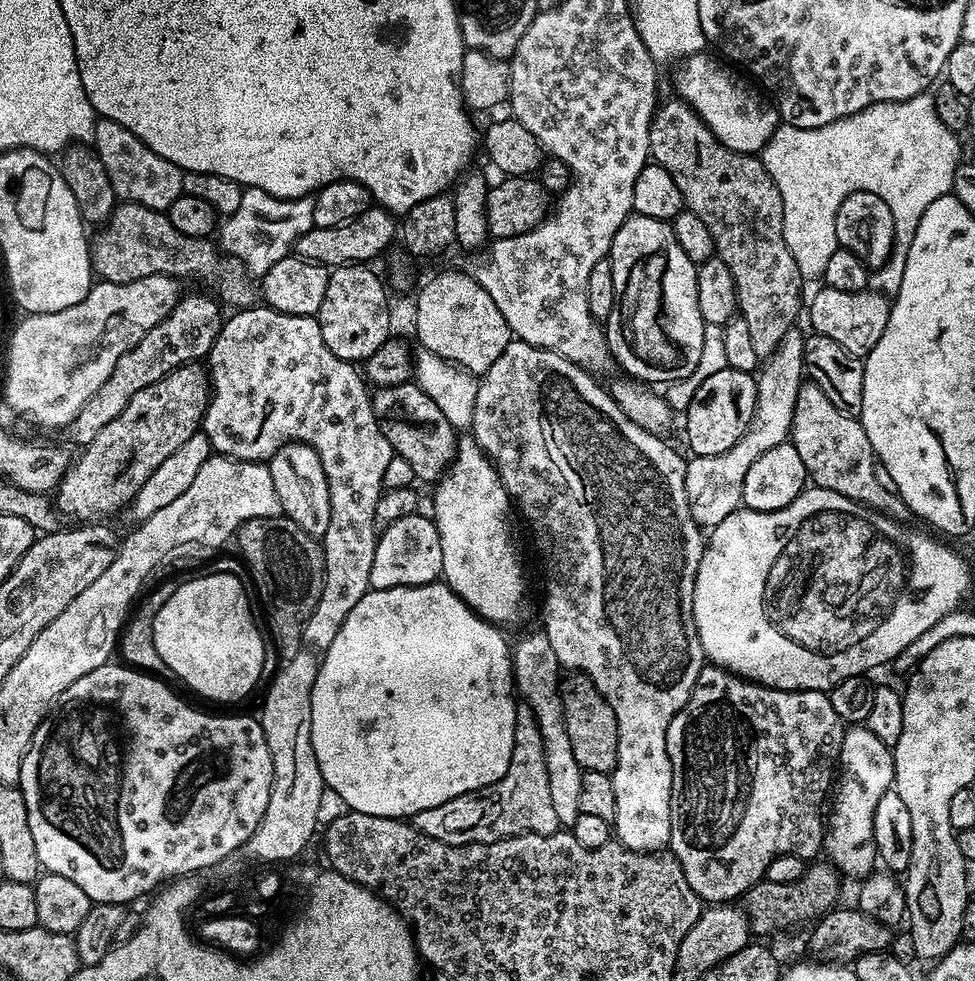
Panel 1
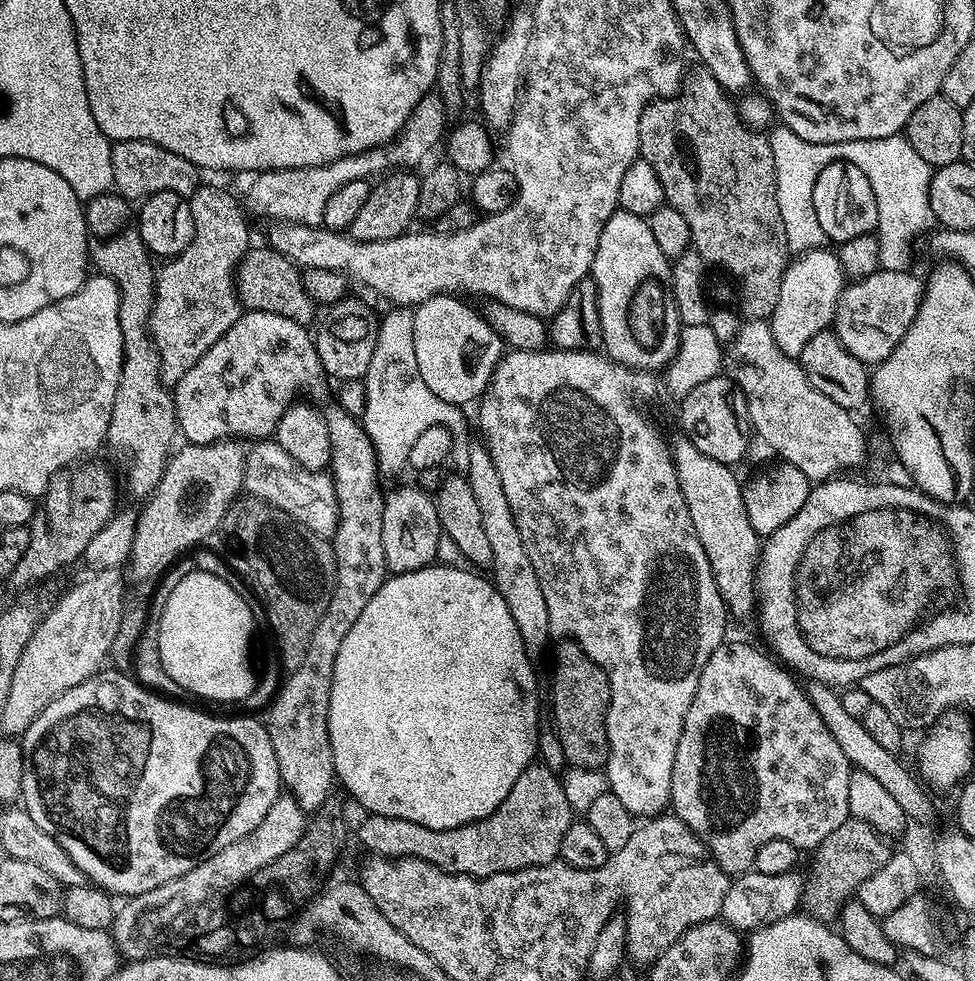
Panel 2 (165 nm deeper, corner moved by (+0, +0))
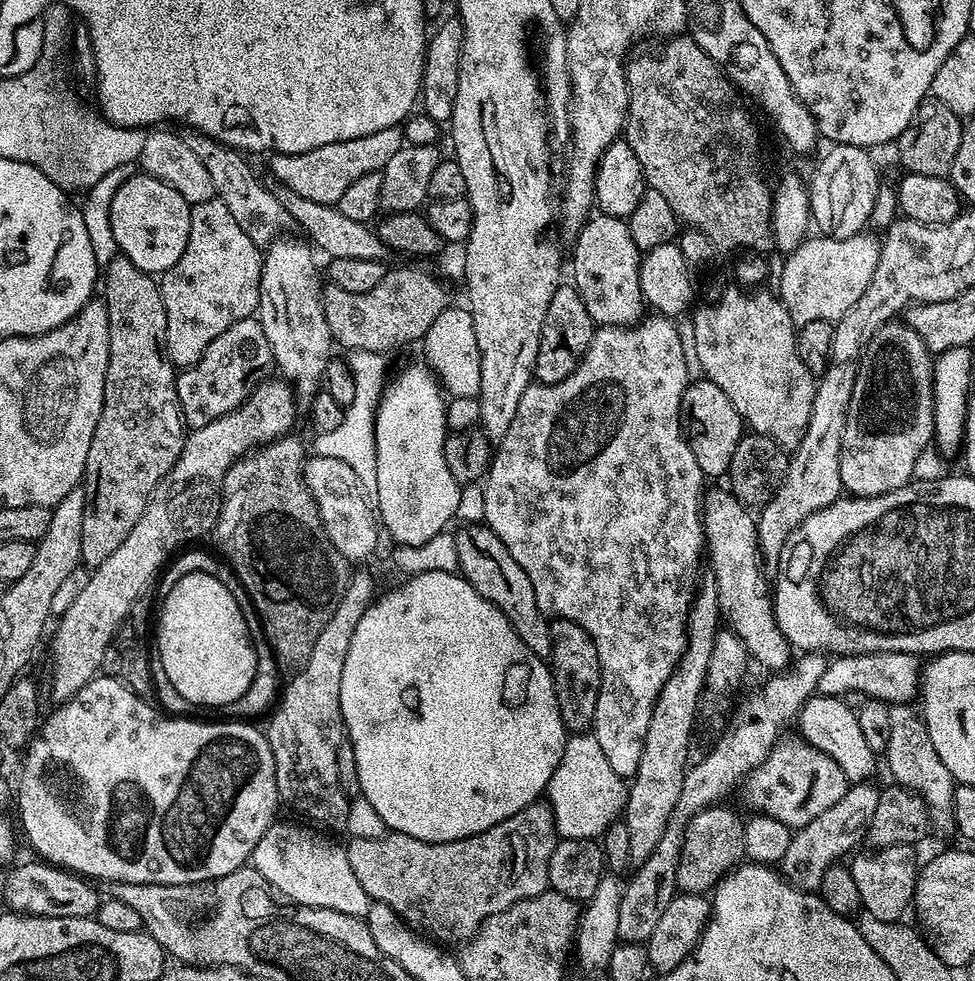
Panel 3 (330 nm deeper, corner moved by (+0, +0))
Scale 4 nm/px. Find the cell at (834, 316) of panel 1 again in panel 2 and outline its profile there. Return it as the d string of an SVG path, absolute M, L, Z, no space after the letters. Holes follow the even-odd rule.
M881 268L880 271L870 274L870 278L853 280L845 287L844 292L838 298L838 306L831 322L838 342L854 354L866 366L875 366L888 358L898 346L898 342L906 334L910 322L918 314L920 299L924 296L924 286L921 277L915 276L915 271L895 272Z

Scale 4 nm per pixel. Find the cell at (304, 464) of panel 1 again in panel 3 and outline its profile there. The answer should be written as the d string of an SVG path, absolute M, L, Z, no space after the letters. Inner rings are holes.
M283 236L263 253L257 315L266 340L270 342L272 362L281 368L300 402L311 402L321 391L328 361L333 359L334 341L326 322L322 278L318 276L313 249L305 242Z

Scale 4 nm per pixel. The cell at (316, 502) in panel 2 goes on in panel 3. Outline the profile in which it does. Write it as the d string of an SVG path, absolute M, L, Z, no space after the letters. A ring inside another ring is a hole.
M312 454L304 461L303 480L318 506L320 521L324 524L328 541L349 562L366 559L375 550L376 539L382 536L382 532L378 527L377 513L365 498L354 470L350 470L346 462L338 462L338 458L322 458Z

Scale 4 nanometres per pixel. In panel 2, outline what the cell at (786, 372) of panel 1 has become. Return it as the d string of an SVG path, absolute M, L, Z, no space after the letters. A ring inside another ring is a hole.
M812 246L801 252L804 253L797 260L795 257L784 271L782 286L778 290L778 306L774 306L770 317L778 350L793 358L802 354L806 342L810 342L814 334L825 331L831 325L838 298L846 287L846 277L835 251L827 252L824 246Z

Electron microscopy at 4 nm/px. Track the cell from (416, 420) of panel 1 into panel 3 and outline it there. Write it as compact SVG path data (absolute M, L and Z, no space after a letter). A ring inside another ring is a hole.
M465 523L460 529L461 532L455 533L456 546L458 548L458 572L463 576L486 602L498 606L502 614L514 626L514 634L526 642L530 651L542 661L547 661L552 654L552 639L550 638L550 620L541 612L538 606L538 598L534 598L534 585L530 578L526 578L526 570L514 562L510 550L502 546L502 538L494 534L488 525L481 523Z

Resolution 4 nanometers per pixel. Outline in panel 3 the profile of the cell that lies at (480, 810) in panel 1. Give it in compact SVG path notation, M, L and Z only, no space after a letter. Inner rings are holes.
M537 802L490 826L490 830L482 834L454 842L431 844L401 832L389 831L378 838L353 836L347 841L346 847L350 866L358 882L362 882L362 890L366 890L369 901L390 906L390 910L403 918L405 924L427 934L433 941L459 945L471 940L486 918L514 906L520 900L549 891L550 854L554 854L557 839L552 809L547 803Z

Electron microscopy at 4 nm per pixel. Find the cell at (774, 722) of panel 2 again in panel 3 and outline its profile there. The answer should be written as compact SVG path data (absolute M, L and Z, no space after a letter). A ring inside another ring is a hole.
M803 738L795 739L778 739L766 759L743 779L738 788L745 806L752 808L748 810L774 818L793 830L814 822L818 814L830 810L830 806L834 806L850 787L837 757L827 756Z

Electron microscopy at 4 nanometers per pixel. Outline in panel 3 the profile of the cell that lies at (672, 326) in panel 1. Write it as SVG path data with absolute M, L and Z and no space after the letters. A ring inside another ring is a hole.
M596 214L581 223L575 236L576 249L572 252L570 280L594 324L623 328L637 323L646 312L644 295L640 289L642 253L638 246L634 246L634 238L630 238L627 219Z

